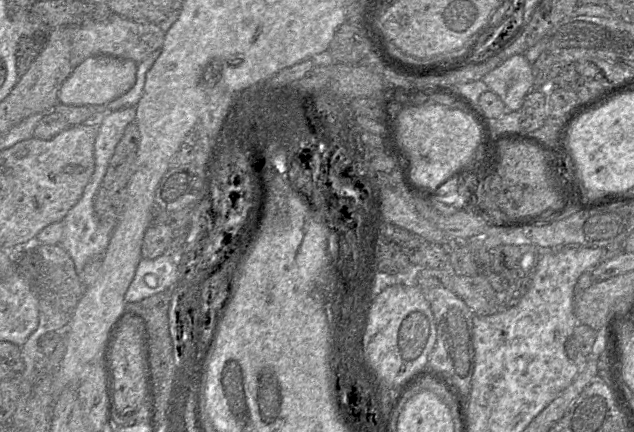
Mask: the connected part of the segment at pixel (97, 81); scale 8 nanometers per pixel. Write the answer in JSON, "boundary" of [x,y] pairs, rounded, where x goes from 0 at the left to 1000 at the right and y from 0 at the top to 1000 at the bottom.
{"boundary":[[[169,127],[145,130],[118,155],[101,188],[91,231],[101,243],[166,245],[202,213],[215,190],[216,146]]]}

